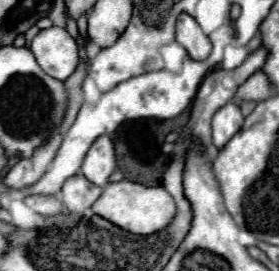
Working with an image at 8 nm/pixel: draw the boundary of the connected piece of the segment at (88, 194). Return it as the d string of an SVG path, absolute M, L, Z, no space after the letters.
M75 174L73 178L65 180L61 200L71 214L81 216L85 210L89 210L95 204L101 192L103 192L101 186L93 186L83 174Z

